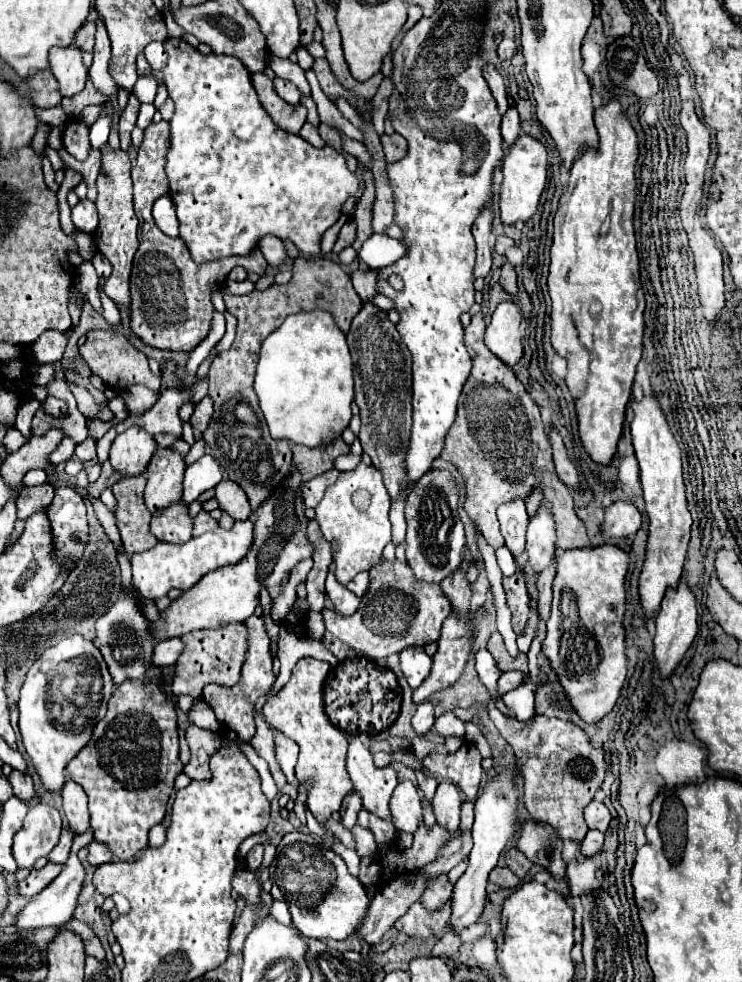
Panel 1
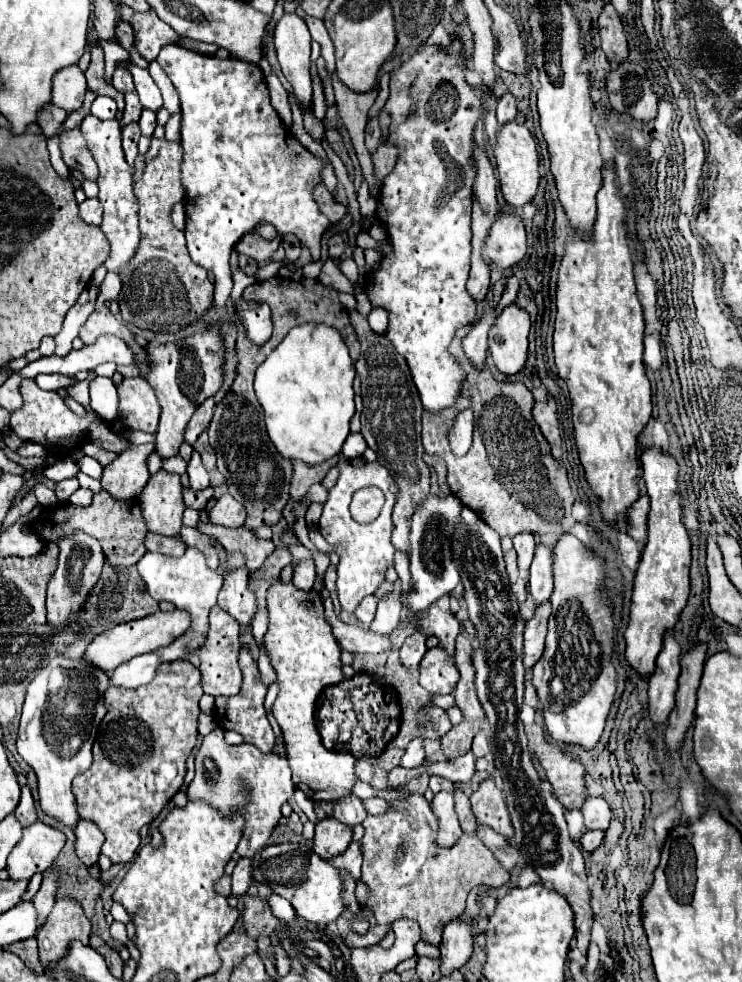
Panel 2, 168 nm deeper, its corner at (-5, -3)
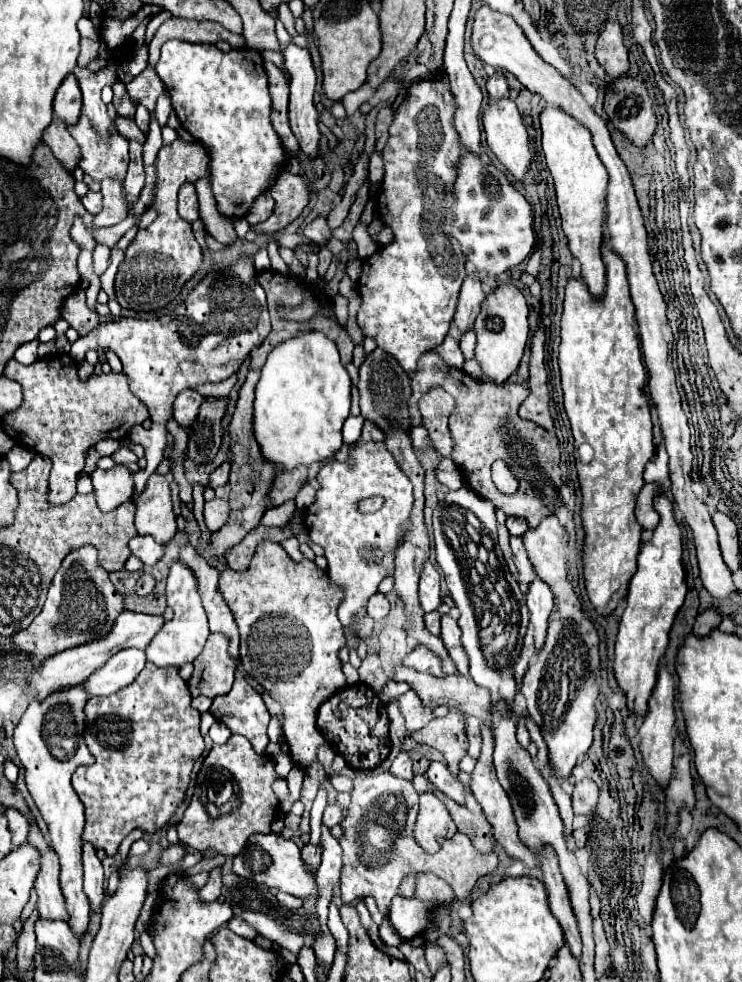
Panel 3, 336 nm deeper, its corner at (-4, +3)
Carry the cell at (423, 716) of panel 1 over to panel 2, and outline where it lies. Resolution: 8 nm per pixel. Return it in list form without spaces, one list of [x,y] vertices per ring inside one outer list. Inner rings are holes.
[[[414,738],[408,748],[406,748],[406,754],[402,756],[400,760],[400,766],[404,768],[416,768],[424,762],[426,758],[426,752],[424,752],[424,738]]]

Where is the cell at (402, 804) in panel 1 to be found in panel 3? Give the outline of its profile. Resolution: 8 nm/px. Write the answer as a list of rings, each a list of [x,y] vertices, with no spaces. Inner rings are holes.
[[[335,774],[335,776],[331,776],[329,780],[331,780],[331,784],[333,784],[333,788],[335,788],[337,792],[351,792],[351,786],[353,786],[353,782],[351,782],[347,776]]]

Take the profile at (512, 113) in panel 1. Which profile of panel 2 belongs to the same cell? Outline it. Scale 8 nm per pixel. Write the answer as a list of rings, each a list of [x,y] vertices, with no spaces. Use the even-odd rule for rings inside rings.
[[[510,92],[500,98],[498,108],[496,108],[496,116],[498,116],[500,126],[504,126],[504,124],[508,124],[508,122],[512,122],[516,118],[516,100],[514,100],[514,96]]]

